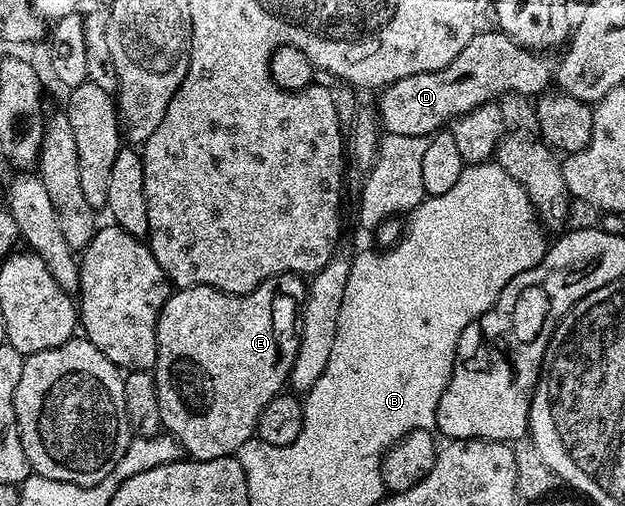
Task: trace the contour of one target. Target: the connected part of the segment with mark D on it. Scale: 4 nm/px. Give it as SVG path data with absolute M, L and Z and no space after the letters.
M500 30L493 31L475 32L472 42L448 67L412 74L381 89L376 107L381 127L391 136L430 136L473 108L497 101L509 92L531 98L543 95L555 79L555 61L541 51L520 46Z

